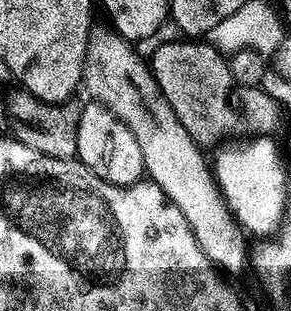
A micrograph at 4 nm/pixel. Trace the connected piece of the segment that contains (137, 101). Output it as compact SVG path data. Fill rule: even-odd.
M108 24L94 25L89 31L87 48L85 49L85 72L83 75L83 90L89 93L88 97L92 101L98 102L103 108L107 108L123 124L127 124L127 129L131 136L139 144L139 152L143 152L143 164L148 181L159 184L163 192L183 212L191 232L195 232L195 240L199 248L213 261L214 266L230 275L237 274L247 266L247 246L245 250L245 238L247 234L233 216L225 198L221 194L221 187L217 185L214 171L205 163L202 147L197 145L197 141L179 124L179 116L175 116L175 108L167 104L167 96L159 88L155 80L150 63L145 62L137 55L138 47L132 42L128 42L125 37L117 33Z

